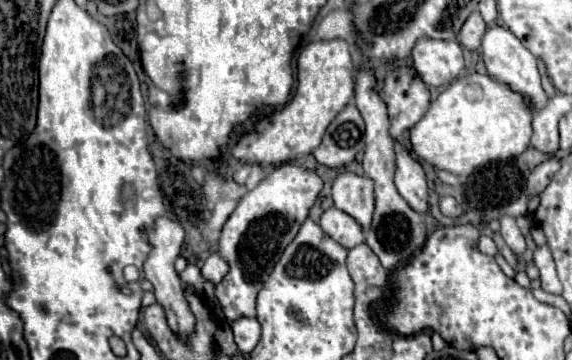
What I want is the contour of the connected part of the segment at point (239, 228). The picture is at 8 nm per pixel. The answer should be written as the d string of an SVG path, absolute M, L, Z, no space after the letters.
M281 164L239 200L239 206L225 222L219 238L219 254L229 262L231 270L221 284L217 284L215 296L219 298L227 320L255 316L257 292L269 278L283 250L307 220L321 188L323 180L313 170L295 164Z

